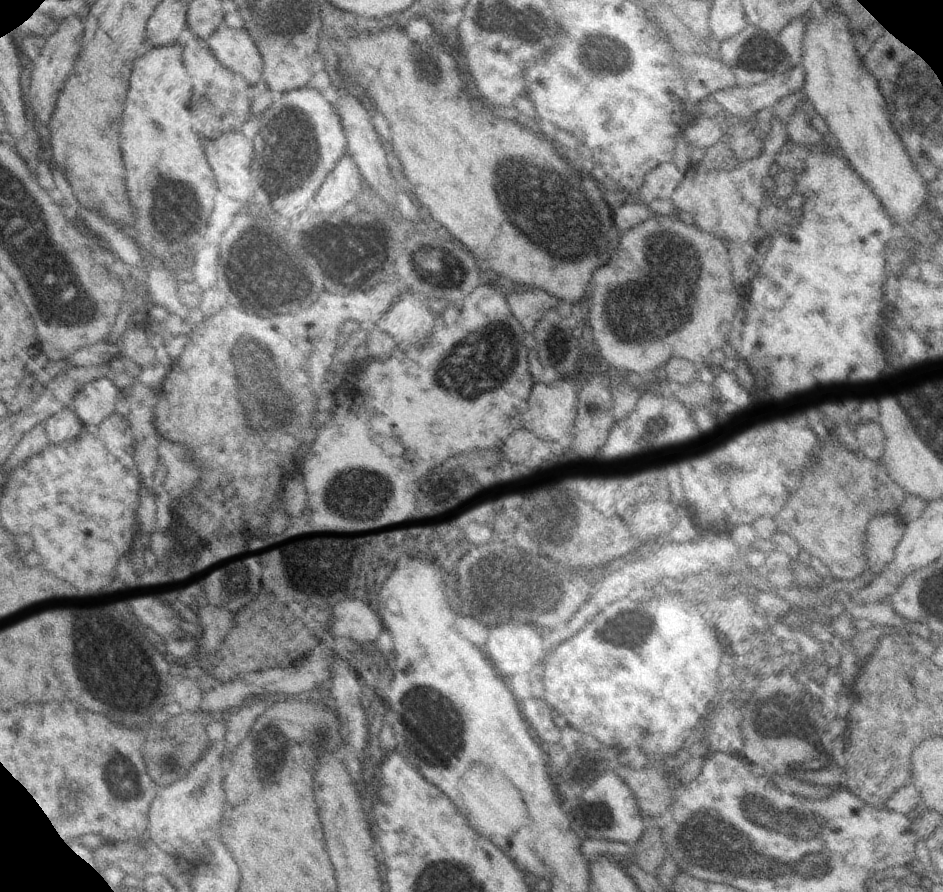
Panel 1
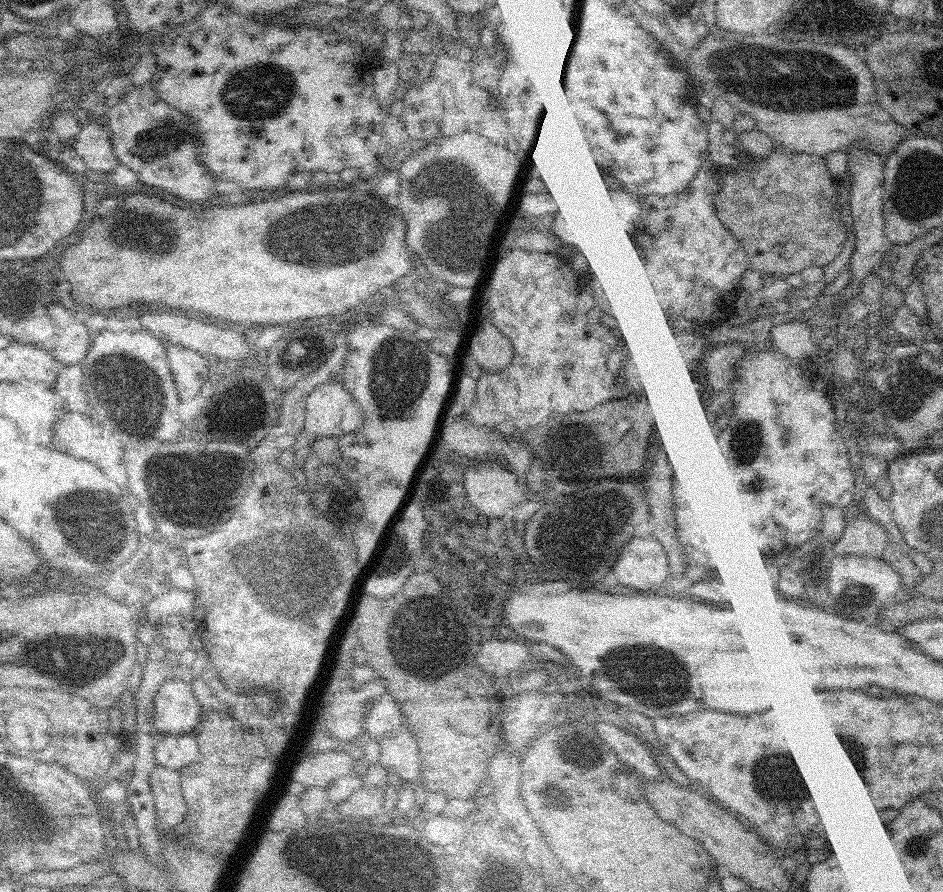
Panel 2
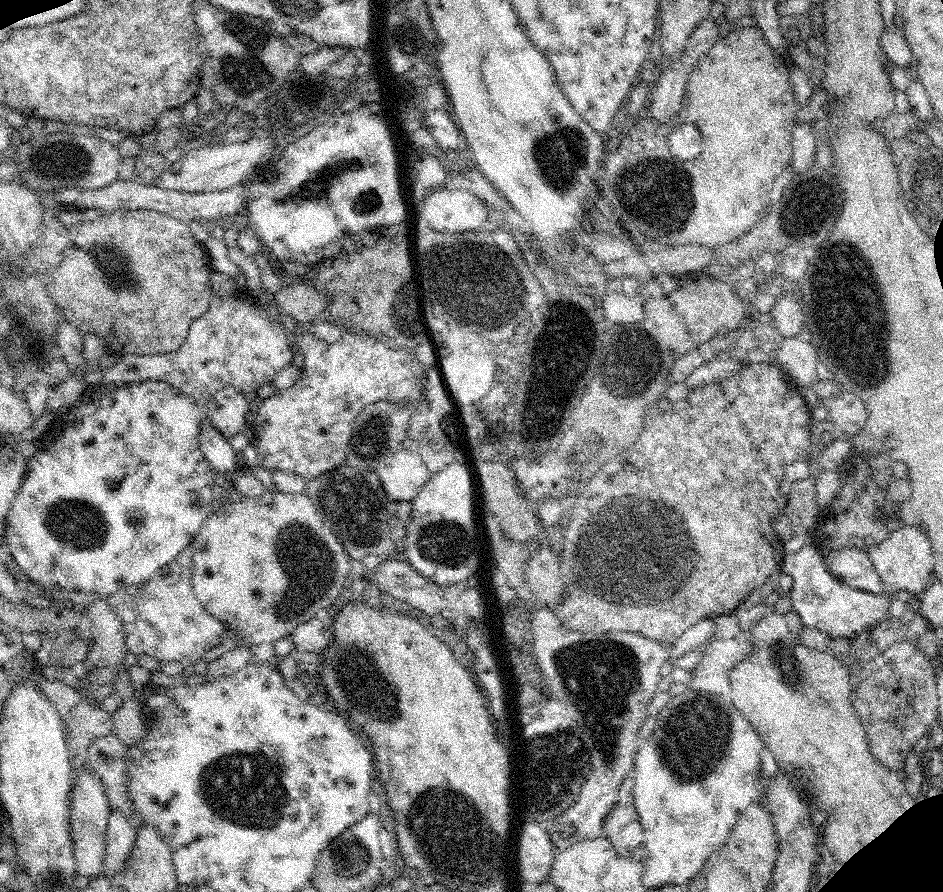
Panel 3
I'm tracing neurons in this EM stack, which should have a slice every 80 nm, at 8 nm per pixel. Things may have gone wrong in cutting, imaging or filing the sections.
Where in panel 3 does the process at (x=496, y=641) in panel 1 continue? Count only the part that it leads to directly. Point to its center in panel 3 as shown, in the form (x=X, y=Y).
(x=451, y=209)

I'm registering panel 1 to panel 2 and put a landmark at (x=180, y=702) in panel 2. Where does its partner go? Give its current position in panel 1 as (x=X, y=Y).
(x=102, y=404)

